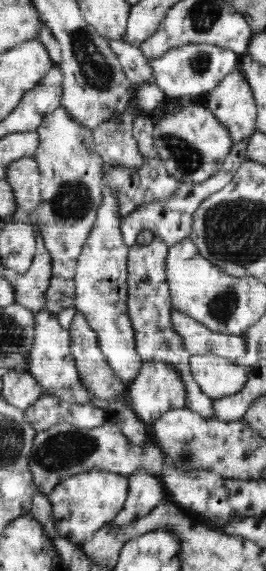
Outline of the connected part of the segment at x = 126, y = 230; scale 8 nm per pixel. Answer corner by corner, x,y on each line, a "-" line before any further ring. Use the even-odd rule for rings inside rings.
248,138
233,142
230,154
222,165
222,170
210,179
195,184
179,182
179,188
173,193
173,196
165,200
143,203
125,216
121,216
120,229
123,242
128,247
134,245
140,230
150,230
154,234
154,239
162,240
168,247
172,247
182,239
188,238
192,233
193,213
206,198
222,189
236,175
236,171
240,169
243,161
249,160
247,150

